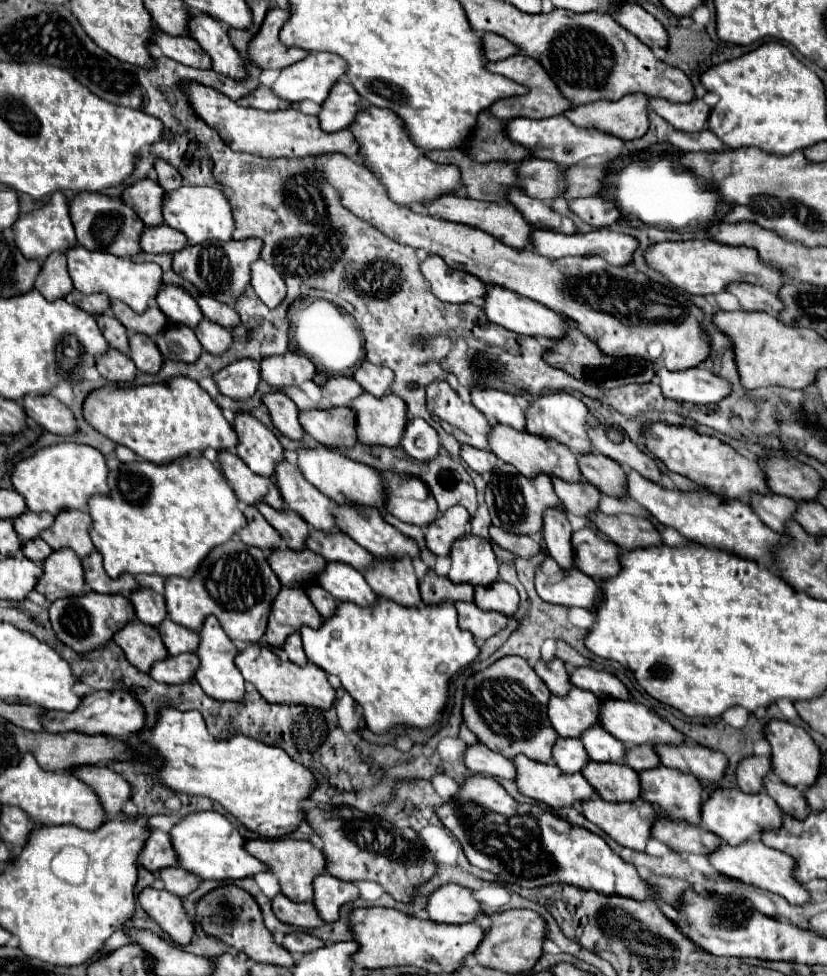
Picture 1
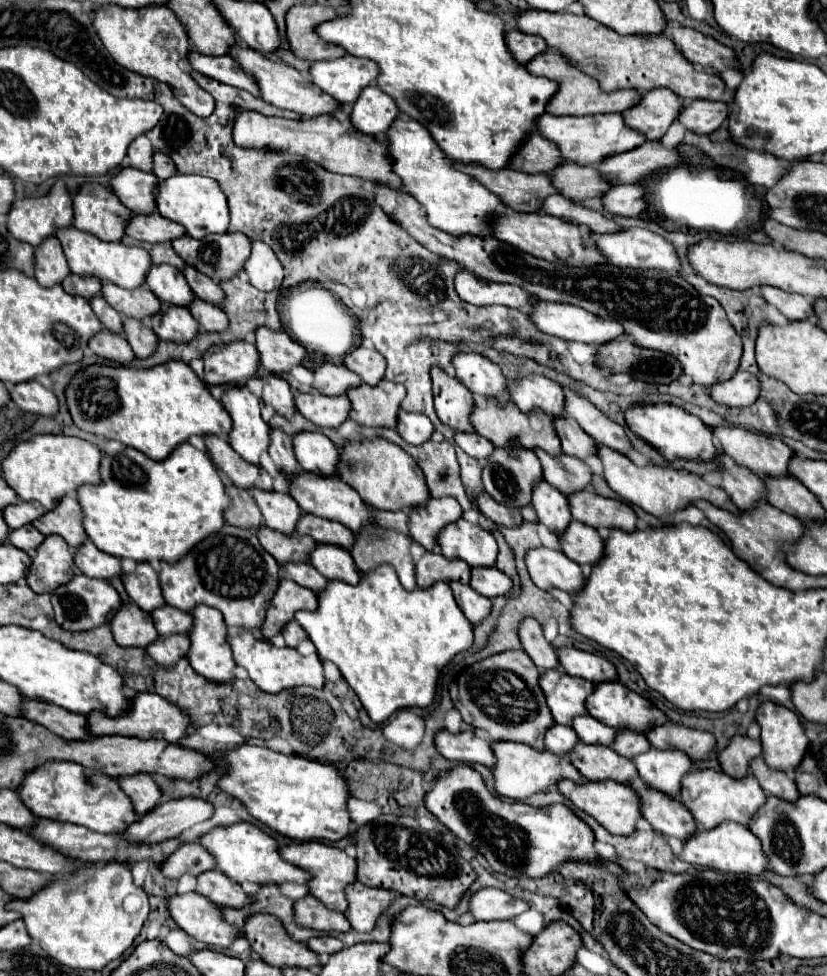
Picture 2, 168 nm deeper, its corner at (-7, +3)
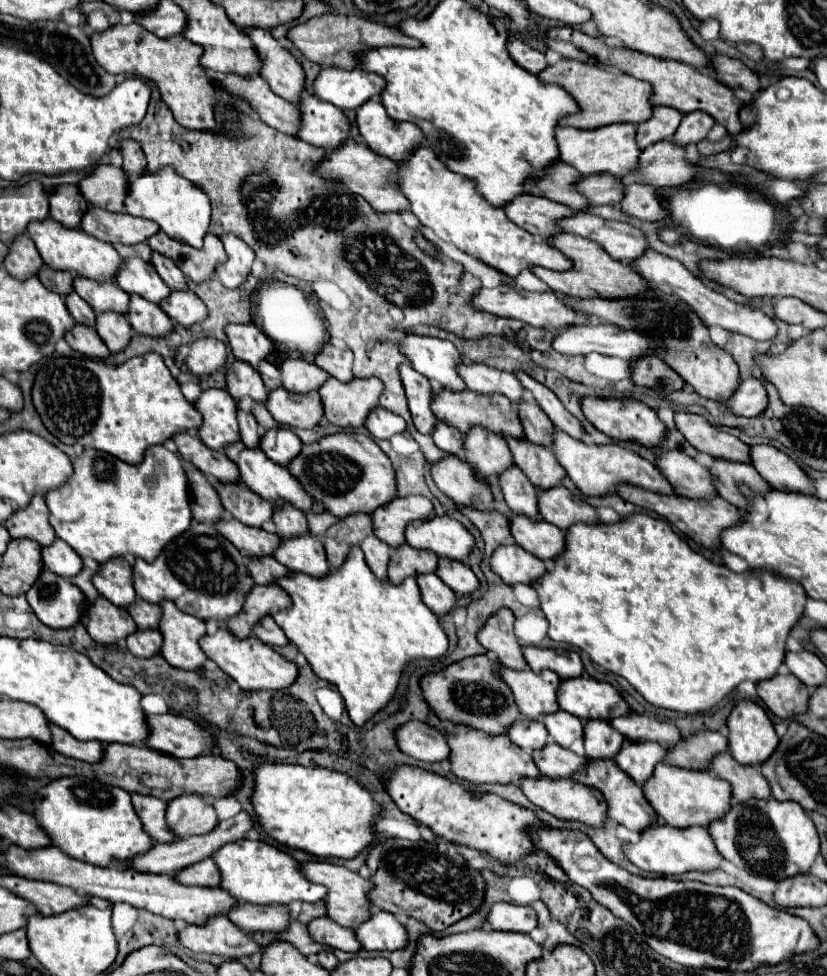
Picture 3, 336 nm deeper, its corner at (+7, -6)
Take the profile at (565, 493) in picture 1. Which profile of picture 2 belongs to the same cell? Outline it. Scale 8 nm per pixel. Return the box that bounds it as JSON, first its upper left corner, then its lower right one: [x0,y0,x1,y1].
[534,450,592,496]

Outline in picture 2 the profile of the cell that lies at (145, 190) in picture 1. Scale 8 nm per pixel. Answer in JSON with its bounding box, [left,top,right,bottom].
[110,168,160,214]

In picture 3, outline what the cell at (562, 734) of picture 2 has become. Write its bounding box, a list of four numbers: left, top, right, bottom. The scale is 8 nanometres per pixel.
[506,719,548,753]

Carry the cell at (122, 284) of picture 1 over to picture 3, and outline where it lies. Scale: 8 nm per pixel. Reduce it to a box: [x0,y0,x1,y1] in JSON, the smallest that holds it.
[26,217,122,281]

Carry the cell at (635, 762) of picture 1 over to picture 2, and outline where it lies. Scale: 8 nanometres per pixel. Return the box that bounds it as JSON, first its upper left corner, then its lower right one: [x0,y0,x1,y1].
[612,730,650,758]

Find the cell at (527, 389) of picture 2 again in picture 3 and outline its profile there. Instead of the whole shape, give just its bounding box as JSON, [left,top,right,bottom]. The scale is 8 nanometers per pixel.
[458,363,524,401]

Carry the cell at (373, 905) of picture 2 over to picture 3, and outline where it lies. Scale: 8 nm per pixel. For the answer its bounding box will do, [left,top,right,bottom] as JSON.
[356,911,408,951]

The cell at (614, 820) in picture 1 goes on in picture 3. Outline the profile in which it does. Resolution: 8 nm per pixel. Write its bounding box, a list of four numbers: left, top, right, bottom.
[520,777,606,827]

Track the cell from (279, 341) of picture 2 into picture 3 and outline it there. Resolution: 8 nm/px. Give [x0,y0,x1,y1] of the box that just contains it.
[224,323,274,367]

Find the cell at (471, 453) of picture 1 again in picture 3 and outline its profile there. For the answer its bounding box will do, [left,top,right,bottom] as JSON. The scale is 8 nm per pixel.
[432,423,464,455]

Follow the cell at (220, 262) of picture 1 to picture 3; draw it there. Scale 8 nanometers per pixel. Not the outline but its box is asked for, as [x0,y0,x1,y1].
[148,231,226,283]

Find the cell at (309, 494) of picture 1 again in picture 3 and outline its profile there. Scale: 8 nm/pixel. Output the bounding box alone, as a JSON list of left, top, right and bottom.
[238,407,260,447]

